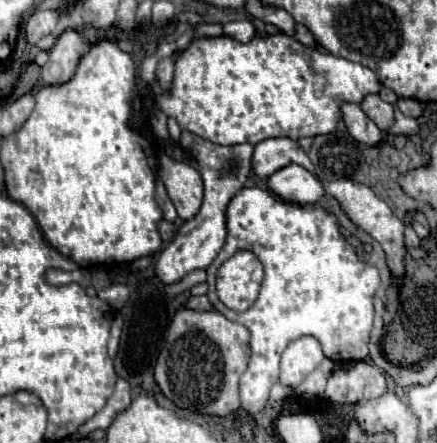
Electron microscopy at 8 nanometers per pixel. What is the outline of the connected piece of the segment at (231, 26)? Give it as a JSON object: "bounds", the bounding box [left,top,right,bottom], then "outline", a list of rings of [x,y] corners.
{"bounds":[224,19,256,43],"outline":[[[244,19],[244,21],[232,21],[232,23],[226,23],[224,25],[224,35],[240,41],[240,43],[250,43],[254,37],[256,37],[256,31],[254,31],[254,25]]]}

